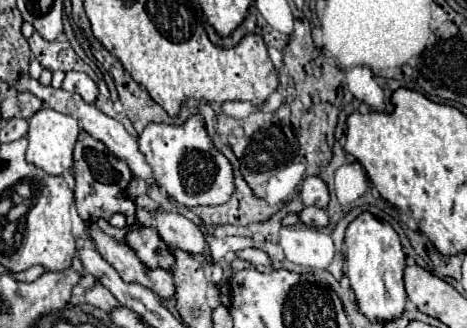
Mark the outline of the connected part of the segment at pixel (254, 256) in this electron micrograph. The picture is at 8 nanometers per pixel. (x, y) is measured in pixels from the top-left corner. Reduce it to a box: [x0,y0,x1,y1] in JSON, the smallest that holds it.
[237,249,273,269]

